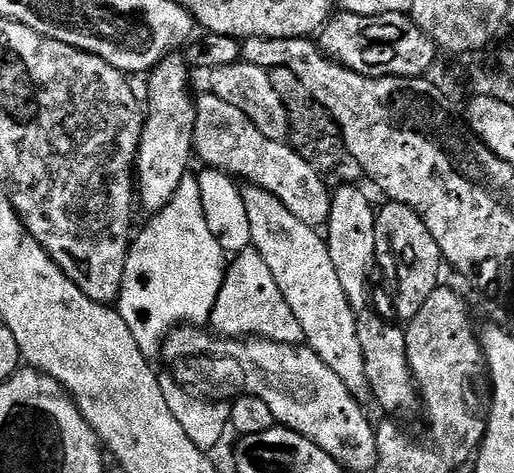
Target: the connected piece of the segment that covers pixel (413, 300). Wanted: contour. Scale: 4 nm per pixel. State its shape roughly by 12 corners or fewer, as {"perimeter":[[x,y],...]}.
{"perimeter":[[411,206],[376,209],[376,267],[408,322],[443,257]]}

